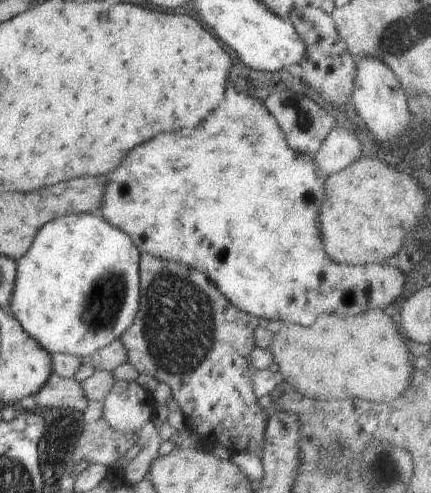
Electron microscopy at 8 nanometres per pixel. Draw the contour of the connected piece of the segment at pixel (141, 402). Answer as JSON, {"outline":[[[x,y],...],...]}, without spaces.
{"outline":[[[115,381],[103,403],[106,426],[120,434],[137,434],[156,418],[153,394],[136,381]]]}

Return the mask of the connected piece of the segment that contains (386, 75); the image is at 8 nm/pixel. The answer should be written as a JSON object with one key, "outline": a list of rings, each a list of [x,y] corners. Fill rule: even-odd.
{"outline":[[[358,57],[355,58],[355,62],[356,78],[352,92],[354,112],[360,116],[374,138],[382,142],[395,142],[413,121],[408,98],[398,80],[394,78],[394,74],[386,68],[386,64],[371,57]]]}

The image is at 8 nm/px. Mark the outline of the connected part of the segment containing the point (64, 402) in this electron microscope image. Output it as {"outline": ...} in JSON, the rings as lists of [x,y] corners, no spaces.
{"outline":[[[54,373],[50,374],[46,384],[34,394],[38,408],[60,409],[68,408],[80,414],[89,405],[82,386],[74,378],[60,378]]]}

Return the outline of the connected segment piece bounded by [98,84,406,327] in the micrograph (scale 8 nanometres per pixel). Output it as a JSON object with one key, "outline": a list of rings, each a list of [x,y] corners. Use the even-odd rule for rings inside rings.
{"outline":[[[228,84],[224,100],[220,102],[220,106],[214,112],[210,112],[210,116],[206,116],[198,128],[166,132],[166,134],[160,134],[160,136],[148,140],[146,144],[134,148],[126,156],[122,166],[118,170],[115,169],[109,176],[104,194],[102,194],[102,206],[98,208],[102,220],[106,220],[106,223],[114,228],[120,228],[140,253],[146,252],[148,256],[166,262],[186,264],[186,266],[194,268],[196,272],[202,272],[210,280],[210,284],[214,284],[218,288],[218,292],[234,308],[238,308],[240,312],[250,314],[257,319],[284,321],[285,323],[310,327],[320,316],[324,315],[336,314],[336,316],[346,318],[346,316],[357,316],[364,312],[370,312],[370,310],[383,310],[385,307],[392,306],[401,297],[404,290],[404,282],[406,282],[404,274],[394,262],[373,263],[365,266],[346,265],[333,262],[326,256],[322,236],[318,232],[318,210],[320,210],[322,196],[324,196],[326,179],[312,164],[310,156],[302,156],[298,152],[292,152],[292,148],[286,144],[286,138],[284,138],[282,130],[278,128],[274,116],[271,116],[270,112],[264,108],[263,102],[254,100],[248,94],[238,92],[232,84]]]}

